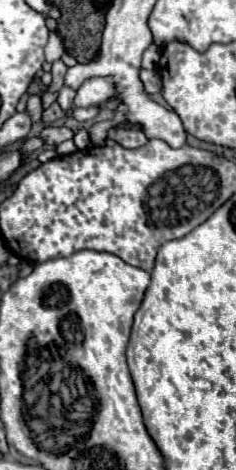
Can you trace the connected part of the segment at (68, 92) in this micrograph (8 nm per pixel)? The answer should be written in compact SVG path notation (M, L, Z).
M62 87L57 95L57 103L61 105L61 109L67 113L71 109L71 103L73 103L73 97L75 97L75 91L71 87Z

